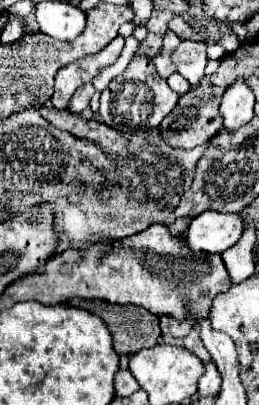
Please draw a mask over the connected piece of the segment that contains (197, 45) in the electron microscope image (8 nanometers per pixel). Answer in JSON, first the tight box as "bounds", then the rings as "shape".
{"bounds":[174,40,208,88],"shape":[[[184,40],[174,52],[174,62],[178,64],[178,72],[188,80],[188,84],[192,88],[198,86],[204,78],[204,66],[208,62],[206,44],[196,40]]]}

